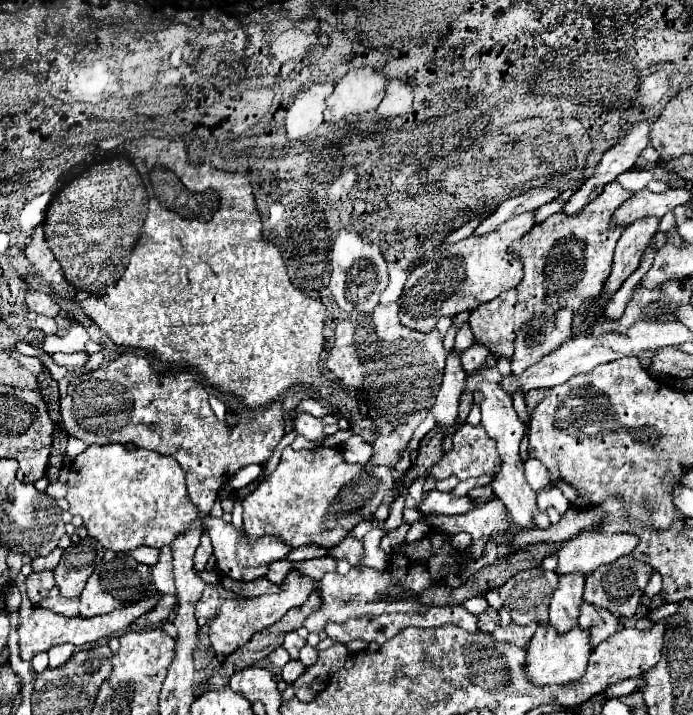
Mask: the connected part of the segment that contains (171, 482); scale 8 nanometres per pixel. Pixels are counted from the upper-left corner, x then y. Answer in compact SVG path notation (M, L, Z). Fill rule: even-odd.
M106 444L106 446L88 446L82 454L78 454L70 464L70 476L68 476L68 494L66 500L70 504L70 514L80 514L84 518L84 526L88 528L88 536L98 540L106 550L114 552L126 552L134 550L138 546L152 546L152 548L164 548L170 546L172 540L184 532L198 516L198 510L188 500L186 484L184 484L184 472L180 464L170 458L162 456L154 450L128 450L122 444Z

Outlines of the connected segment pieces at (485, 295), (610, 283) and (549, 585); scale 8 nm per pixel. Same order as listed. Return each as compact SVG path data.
M534 212L520 214L506 224L502 224L498 230L494 230L488 236L482 238L466 238L450 248L444 250L440 258L434 258L414 270L414 286L420 288L420 280L430 280L420 291L404 292L399 299L402 306L402 324L410 330L418 332L430 332L434 330L438 318L442 316L456 316L458 312L472 312L480 304L496 298L502 290L512 288L520 282L522 264L512 264L510 248L516 240L520 240L530 228L534 226Z
M642 218L642 220L636 220L634 224L630 224L622 232L622 236L616 244L616 252L614 252L612 274L604 282L604 288L602 288L602 294L598 300L598 318L606 316L606 306L610 304L612 296L620 290L624 280L638 268L640 258L648 246L650 238L658 230L658 222L660 222L658 218Z
M530 568L512 576L500 586L500 598L510 612L514 624L530 624L538 620L548 624L548 606L558 586L558 574L542 568Z

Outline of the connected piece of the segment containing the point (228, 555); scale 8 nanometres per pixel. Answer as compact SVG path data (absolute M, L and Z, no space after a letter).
M206 516L206 518L204 518L204 530L210 532L218 568L224 568L224 572L226 572L230 578L240 580L240 582L250 582L250 580L256 580L256 578L260 578L260 576L266 576L268 566L270 566L274 560L284 560L286 554L292 550L292 548L284 546L280 540L276 540L274 536L262 536L262 538L258 538L254 544L250 544L250 542L246 540L246 534L244 534L244 532L238 532L232 524L224 522L222 518L210 518L210 516Z

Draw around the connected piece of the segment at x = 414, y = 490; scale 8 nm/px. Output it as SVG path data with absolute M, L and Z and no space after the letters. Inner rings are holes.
M418 478L418 480L414 480L414 484L410 486L410 490L408 490L408 506L412 506L412 508L416 508L418 506L418 502L420 502L420 498L422 498L422 484L424 484L424 478Z

